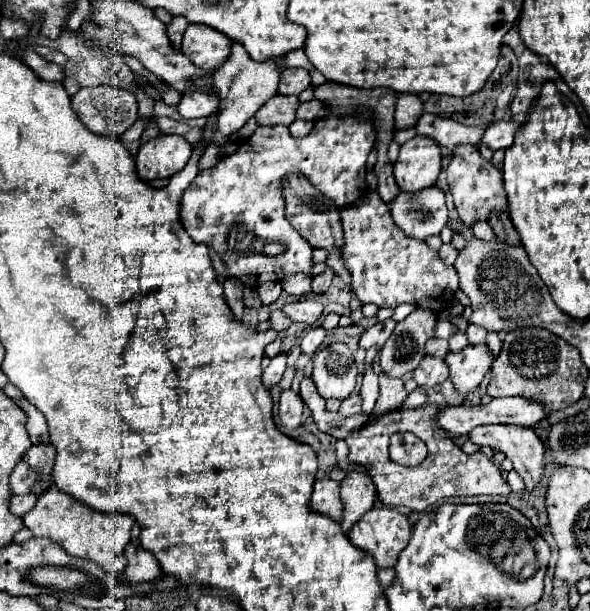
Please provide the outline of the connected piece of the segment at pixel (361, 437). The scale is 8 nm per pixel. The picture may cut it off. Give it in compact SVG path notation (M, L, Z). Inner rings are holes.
M423 404L419 408L395 408L387 412L381 418L369 418L367 424L363 424L359 430L351 432L349 438L345 438L349 446L349 464L365 468L373 484L377 488L379 500L389 506L389 508L399 508L405 506L415 512L423 512L435 502L451 496L473 496L473 494L501 494L507 496L511 492L507 480L501 476L499 466L487 458L483 452L475 454L465 454L449 436L447 432L435 422L439 406L437 404ZM399 430L409 430L419 436L427 448L429 454L427 458L415 466L407 468L401 464L395 464L389 458L389 438L391 434Z

